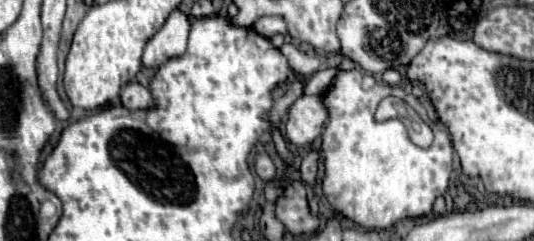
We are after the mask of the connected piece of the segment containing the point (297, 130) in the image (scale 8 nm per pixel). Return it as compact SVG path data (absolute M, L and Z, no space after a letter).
M303 95L287 111L285 121L287 141L291 141L297 147L311 145L311 141L321 135L325 121L327 109L323 109L321 95Z

